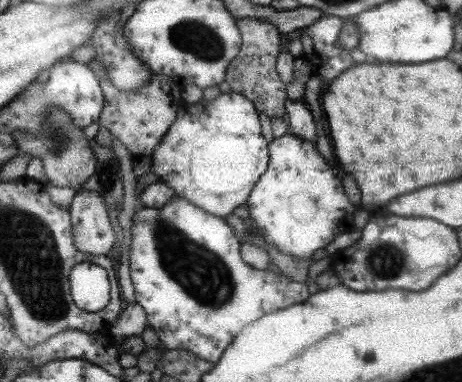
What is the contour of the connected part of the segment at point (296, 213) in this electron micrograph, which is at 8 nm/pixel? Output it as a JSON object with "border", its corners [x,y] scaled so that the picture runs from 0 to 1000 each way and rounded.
{"border":[[[630,351],[584,372],[584,435],[552,482],[532,539],[541,550],[535,576],[539,597],[548,613],[558,610],[567,618],[574,647],[597,639],[610,665],[658,681],[673,681],[684,654],[710,644],[736,613],[764,607],[771,599],[764,592],[766,565],[762,565],[771,555],[771,539],[762,539],[758,524],[749,518],[740,466],[714,445],[714,435],[688,403],[680,377]]]}

